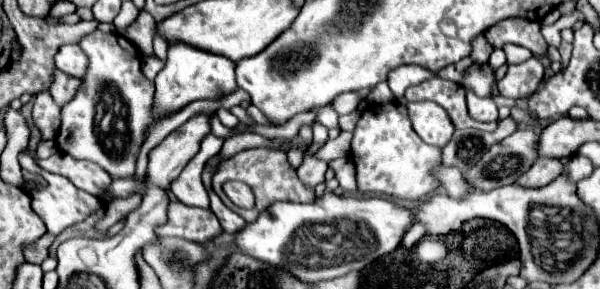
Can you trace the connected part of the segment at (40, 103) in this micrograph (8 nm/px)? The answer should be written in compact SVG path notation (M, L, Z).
M40 92L36 96L32 118L34 118L34 124L40 128L44 140L56 138L56 134L60 130L60 106L54 104L54 100L48 92Z

